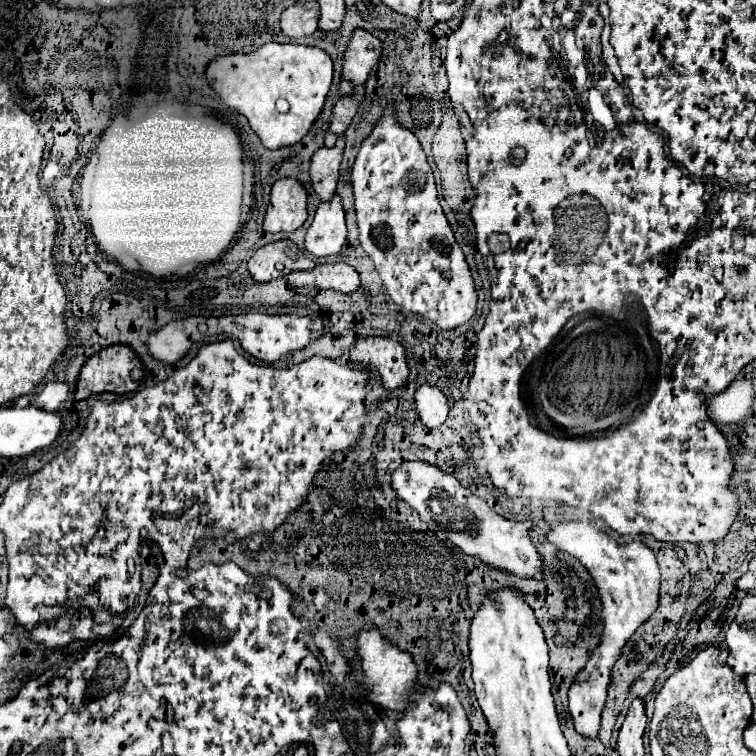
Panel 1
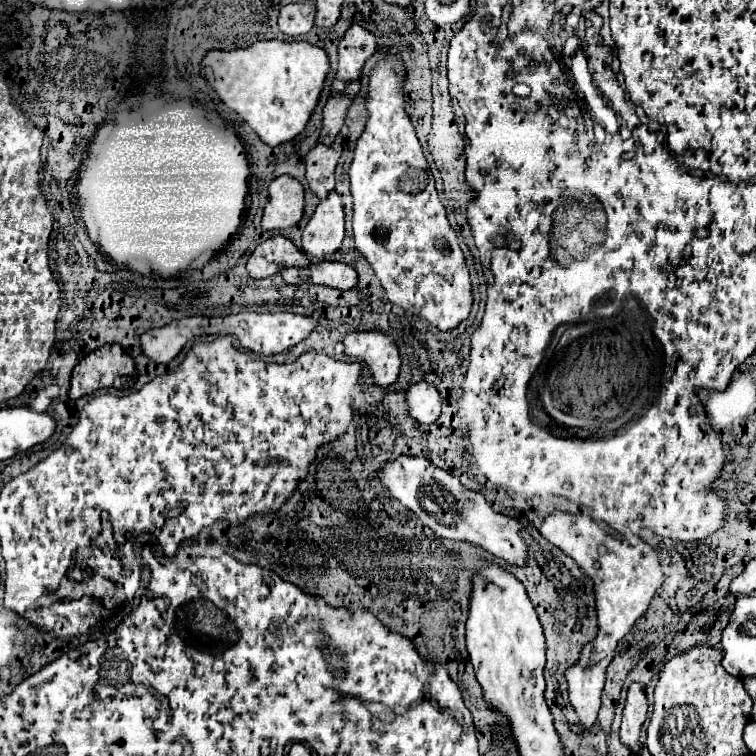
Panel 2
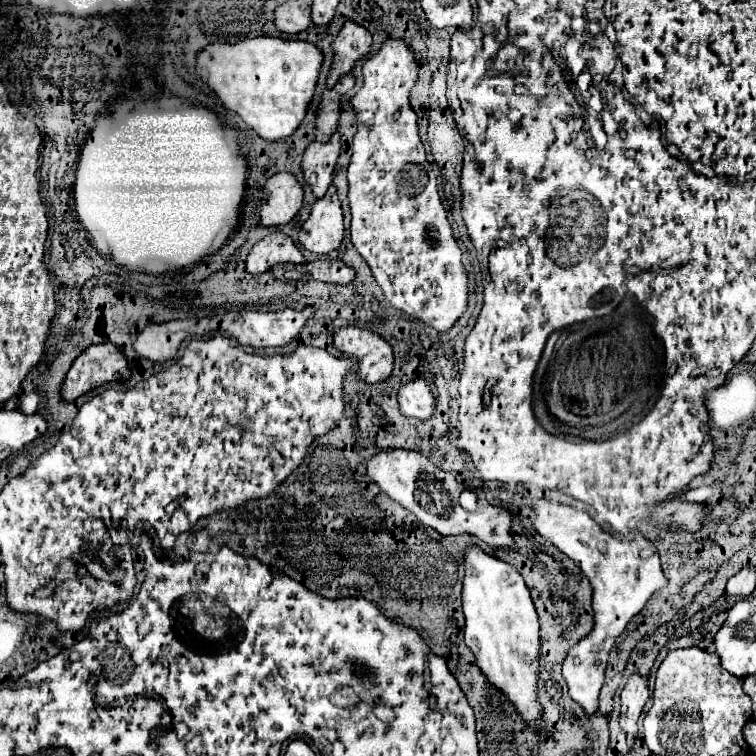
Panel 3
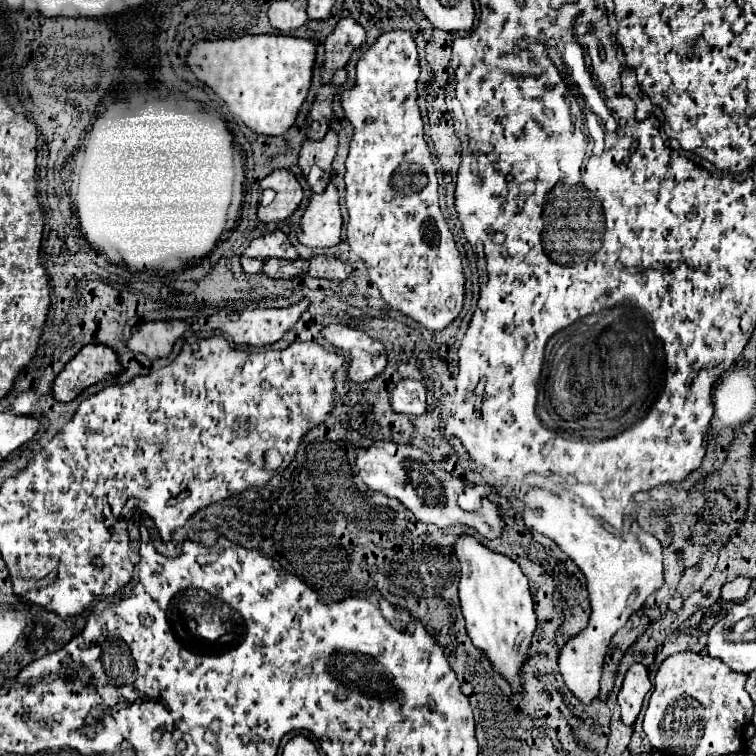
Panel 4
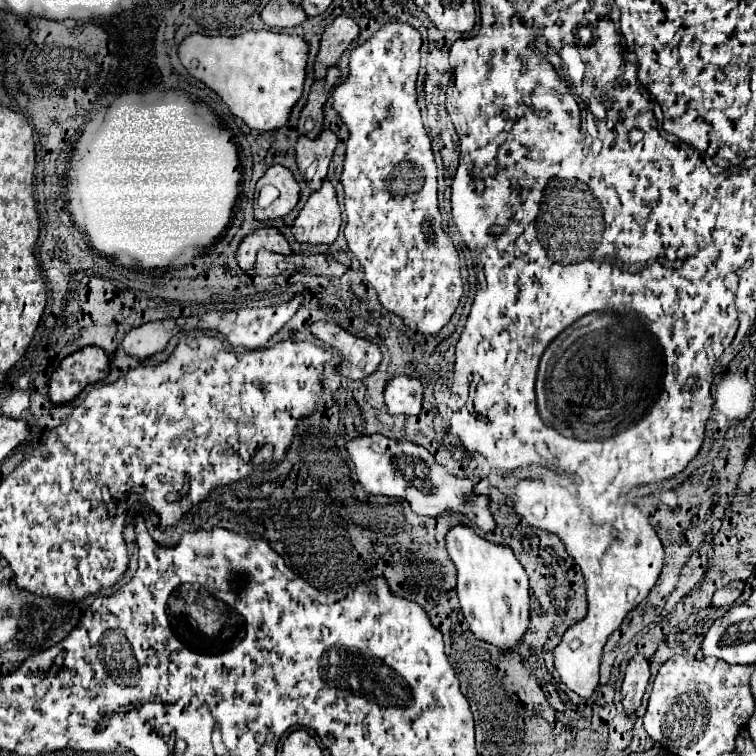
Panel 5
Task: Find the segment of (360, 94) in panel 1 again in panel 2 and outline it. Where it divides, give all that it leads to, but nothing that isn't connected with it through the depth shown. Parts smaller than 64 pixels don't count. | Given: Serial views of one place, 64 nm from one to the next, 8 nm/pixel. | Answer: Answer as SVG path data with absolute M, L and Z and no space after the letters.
M350 82L346 94L334 94L324 106L324 120L322 120L322 134L320 134L320 142L324 146L332 144L334 138L338 136L340 128L344 126L348 106L358 96L358 92L360 92L360 82Z

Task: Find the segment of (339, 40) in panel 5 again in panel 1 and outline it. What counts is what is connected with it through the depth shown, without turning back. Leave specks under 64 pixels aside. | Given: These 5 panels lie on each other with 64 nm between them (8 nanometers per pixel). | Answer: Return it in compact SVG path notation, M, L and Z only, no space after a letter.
M356 30L352 34L344 58L344 74L340 84L342 94L348 96L352 94L354 86L366 84L370 72L376 68L380 58L382 58L382 42L366 30Z

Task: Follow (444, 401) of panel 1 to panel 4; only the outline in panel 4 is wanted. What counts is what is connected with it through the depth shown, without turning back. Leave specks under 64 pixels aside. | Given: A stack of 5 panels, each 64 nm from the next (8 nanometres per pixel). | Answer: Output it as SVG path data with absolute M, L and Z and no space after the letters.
M400 380L390 392L390 402L396 412L422 416L426 412L426 386L418 380Z

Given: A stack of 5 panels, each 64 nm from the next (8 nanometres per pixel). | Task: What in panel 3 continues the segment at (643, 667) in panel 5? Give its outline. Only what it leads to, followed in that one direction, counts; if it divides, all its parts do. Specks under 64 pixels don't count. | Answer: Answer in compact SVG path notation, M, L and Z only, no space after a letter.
M632 674L620 694L622 710L620 710L620 728L626 736L636 738L638 734L638 718L644 710L644 704L648 702L648 680L640 674Z

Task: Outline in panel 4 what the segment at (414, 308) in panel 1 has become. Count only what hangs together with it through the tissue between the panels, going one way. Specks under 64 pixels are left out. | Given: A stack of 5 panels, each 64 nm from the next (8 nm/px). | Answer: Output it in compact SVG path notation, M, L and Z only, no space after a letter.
M404 30L382 34L362 54L356 72L356 86L342 94L342 108L354 126L344 176L348 244L366 262L370 280L380 288L382 298L390 308L400 310L426 330L444 330L462 310L466 278L462 272L460 252L438 204L436 166L422 134L422 120L416 106L416 80L420 66L412 34Z

